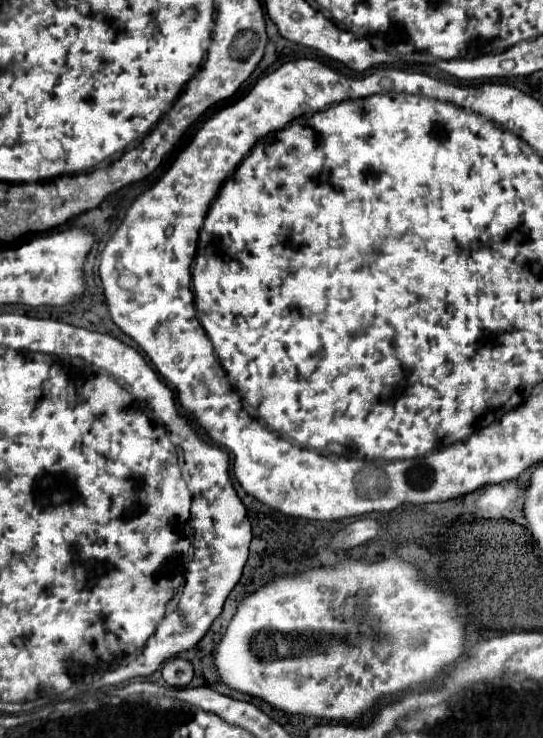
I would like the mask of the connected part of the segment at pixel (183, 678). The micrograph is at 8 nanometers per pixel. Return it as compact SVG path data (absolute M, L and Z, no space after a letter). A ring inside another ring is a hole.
M180 657L168 659L162 667L162 677L172 687L186 687L192 681L192 675L194 675L192 663Z

